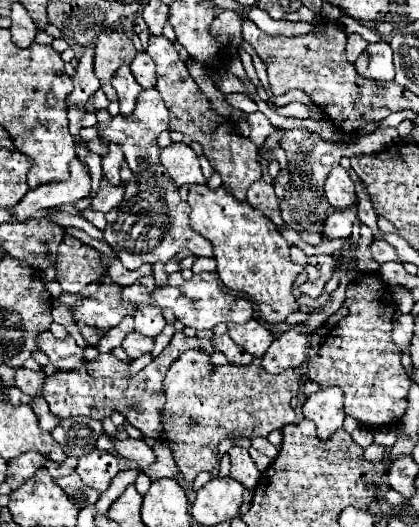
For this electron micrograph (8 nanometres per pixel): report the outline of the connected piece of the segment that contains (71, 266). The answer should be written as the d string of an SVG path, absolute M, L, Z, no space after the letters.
M66 236L60 242L56 268L62 290L70 294L78 294L86 284L100 280L102 272L106 272L102 254L74 236Z

